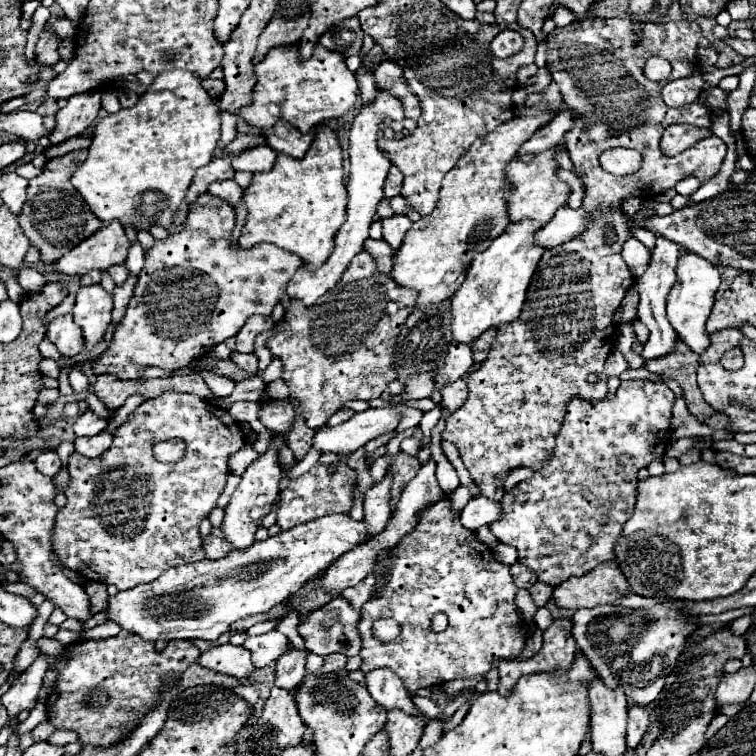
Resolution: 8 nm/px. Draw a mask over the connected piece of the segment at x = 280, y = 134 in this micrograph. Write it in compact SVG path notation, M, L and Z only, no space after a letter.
M278 120L264 134L266 134L268 146L272 150L276 150L280 154L288 154L292 158L302 158L314 140L314 134L310 134L310 132L302 134L302 132L298 132L298 128L294 128L292 124L288 124L284 120Z

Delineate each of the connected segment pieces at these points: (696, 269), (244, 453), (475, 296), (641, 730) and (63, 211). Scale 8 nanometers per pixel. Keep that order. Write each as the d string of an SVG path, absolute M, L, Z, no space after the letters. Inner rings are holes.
M686 250L680 252L678 268L676 268L676 282L668 292L668 320L674 326L676 334L696 354L702 354L706 350L706 346L710 344L708 334L704 332L704 324L712 310L714 294L716 294L718 286L720 286L720 274L714 264L710 264L702 256L694 256L694 252L686 252Z
M246 442L246 446L242 450L238 450L236 454L230 456L230 472L232 474L242 474L246 470L246 466L252 462L252 456L254 456L254 444L252 442Z
M522 220L518 224L510 224L502 236L494 238L494 244L484 252L478 252L470 262L466 272L466 280L454 292L450 300L450 314L452 314L452 338L460 344L472 346L472 342L488 328L512 322L520 316L520 310L526 300L526 290L532 280L532 274L538 266L544 248L536 246L532 234L542 224L534 224L532 220Z
M630 704L628 706L628 732L626 732L626 744L628 744L628 748L636 748L640 744L642 736L648 730L648 724L650 724L648 710L644 706Z
M74 150L64 156L52 158L44 168L40 178L32 178L28 184L28 198L22 208L22 214L18 216L22 232L28 236L30 244L36 246L42 254L42 262L50 264L58 258L62 258L70 248L74 248L84 238L92 236L102 222L90 212L82 196L74 190L70 182L70 176L78 168L82 160L86 160L86 150Z

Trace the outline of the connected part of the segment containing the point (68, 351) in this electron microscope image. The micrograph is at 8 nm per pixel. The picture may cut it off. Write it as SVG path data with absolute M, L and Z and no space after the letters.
M72 314L54 318L54 320L48 324L46 336L56 344L56 348L60 350L62 356L70 356L70 358L72 358L72 356L76 356L76 354L82 350L82 346L84 346L82 330L74 324Z

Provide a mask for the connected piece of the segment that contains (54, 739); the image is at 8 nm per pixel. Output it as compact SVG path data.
M54 730L52 736L48 738L50 744L58 744L58 746L64 746L68 742L76 742L78 740L78 734L74 730Z

